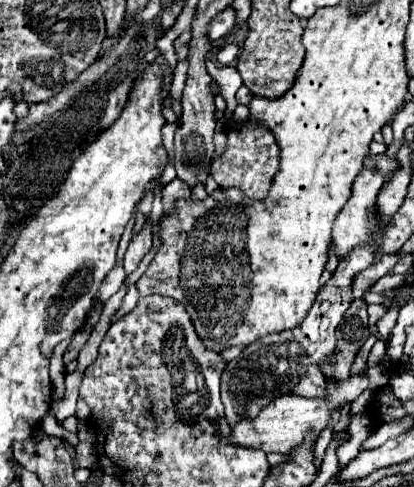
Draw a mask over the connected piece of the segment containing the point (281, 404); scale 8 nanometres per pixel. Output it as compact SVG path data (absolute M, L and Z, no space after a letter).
M353 375L351 379L343 381L339 389L333 389L329 385L329 401L321 399L303 399L299 395L287 393L281 395L279 399L271 401L267 407L263 407L255 417L241 415L237 423L231 423L231 433L229 433L229 443L245 449L259 449L263 453L287 453L295 443L303 441L303 435L307 429L315 429L319 435L323 427L329 423L333 409L343 407L345 403L353 403L365 389L367 389L367 377L365 375Z

